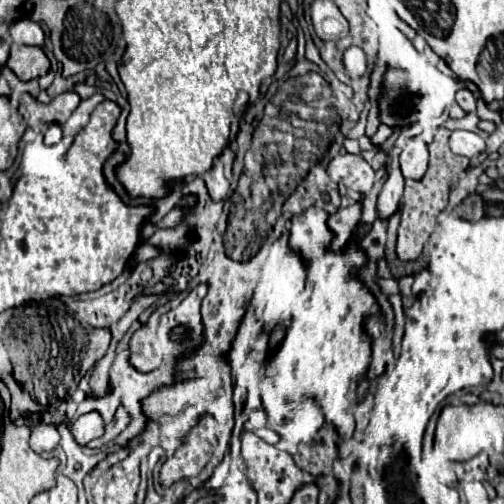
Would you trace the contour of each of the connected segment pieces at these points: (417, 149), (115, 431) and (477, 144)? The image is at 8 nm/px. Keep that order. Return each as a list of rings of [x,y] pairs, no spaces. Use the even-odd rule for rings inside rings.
[[[414,136],[400,154],[400,170],[406,178],[420,180],[428,168],[428,146],[420,136]]]
[[[122,404],[120,410],[118,410],[118,418],[114,418],[112,422],[106,424],[106,434],[100,436],[100,438],[96,438],[96,440],[92,440],[88,446],[90,446],[90,448],[100,448],[100,446],[112,442],[112,440],[114,440],[114,438],[116,438],[128,424],[130,424],[130,414],[128,414],[126,406]]]
[[[454,130],[450,136],[450,150],[454,154],[462,154],[468,158],[478,158],[484,152],[484,140],[468,130]]]

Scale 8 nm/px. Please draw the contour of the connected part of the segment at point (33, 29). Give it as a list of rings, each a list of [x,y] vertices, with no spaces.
[[[28,18],[16,20],[10,26],[10,36],[16,44],[34,44],[34,46],[40,46],[40,48],[44,48],[44,44],[46,44],[46,34],[40,28],[40,24],[36,24]]]

